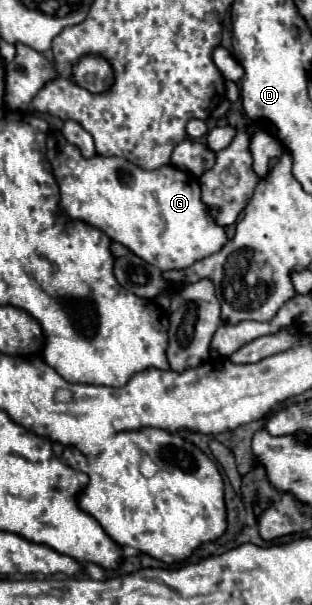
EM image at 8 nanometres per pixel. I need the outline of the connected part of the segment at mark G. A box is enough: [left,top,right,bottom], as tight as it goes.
[48,132,228,270]

